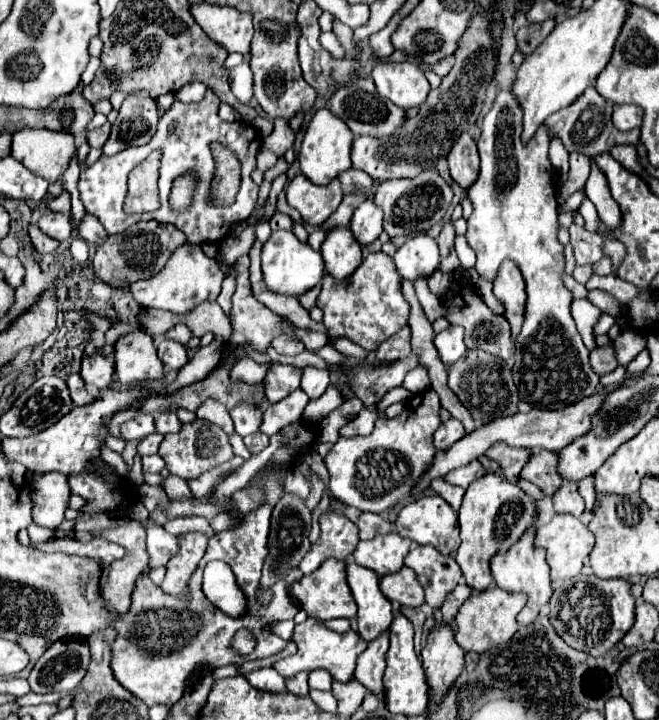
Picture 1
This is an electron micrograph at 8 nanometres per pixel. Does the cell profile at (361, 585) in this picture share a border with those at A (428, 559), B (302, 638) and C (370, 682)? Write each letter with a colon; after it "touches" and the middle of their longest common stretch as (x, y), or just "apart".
A: apart
B: touches (361, 637)
C: touches (378, 635)

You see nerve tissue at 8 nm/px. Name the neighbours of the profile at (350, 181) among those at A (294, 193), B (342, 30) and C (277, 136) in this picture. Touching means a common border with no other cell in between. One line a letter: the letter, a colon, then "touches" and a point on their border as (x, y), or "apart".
A: touches (340, 185)
B: apart
C: apart

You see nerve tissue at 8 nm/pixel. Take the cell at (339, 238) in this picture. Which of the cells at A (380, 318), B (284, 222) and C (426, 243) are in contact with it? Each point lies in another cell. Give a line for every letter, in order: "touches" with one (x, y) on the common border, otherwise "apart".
A: touches (347, 278)
B: apart
C: apart

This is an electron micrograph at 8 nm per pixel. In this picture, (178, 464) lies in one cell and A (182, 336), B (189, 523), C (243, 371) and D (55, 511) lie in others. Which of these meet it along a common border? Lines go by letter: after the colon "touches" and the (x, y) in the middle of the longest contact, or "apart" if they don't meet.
A: apart
B: apart
C: apart
D: apart

